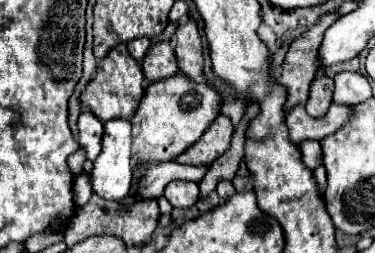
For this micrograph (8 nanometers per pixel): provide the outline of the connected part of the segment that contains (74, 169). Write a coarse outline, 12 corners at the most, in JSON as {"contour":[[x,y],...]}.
{"contour":[[84,150],[68,158],[68,166],[74,178],[82,172],[86,160]]}

